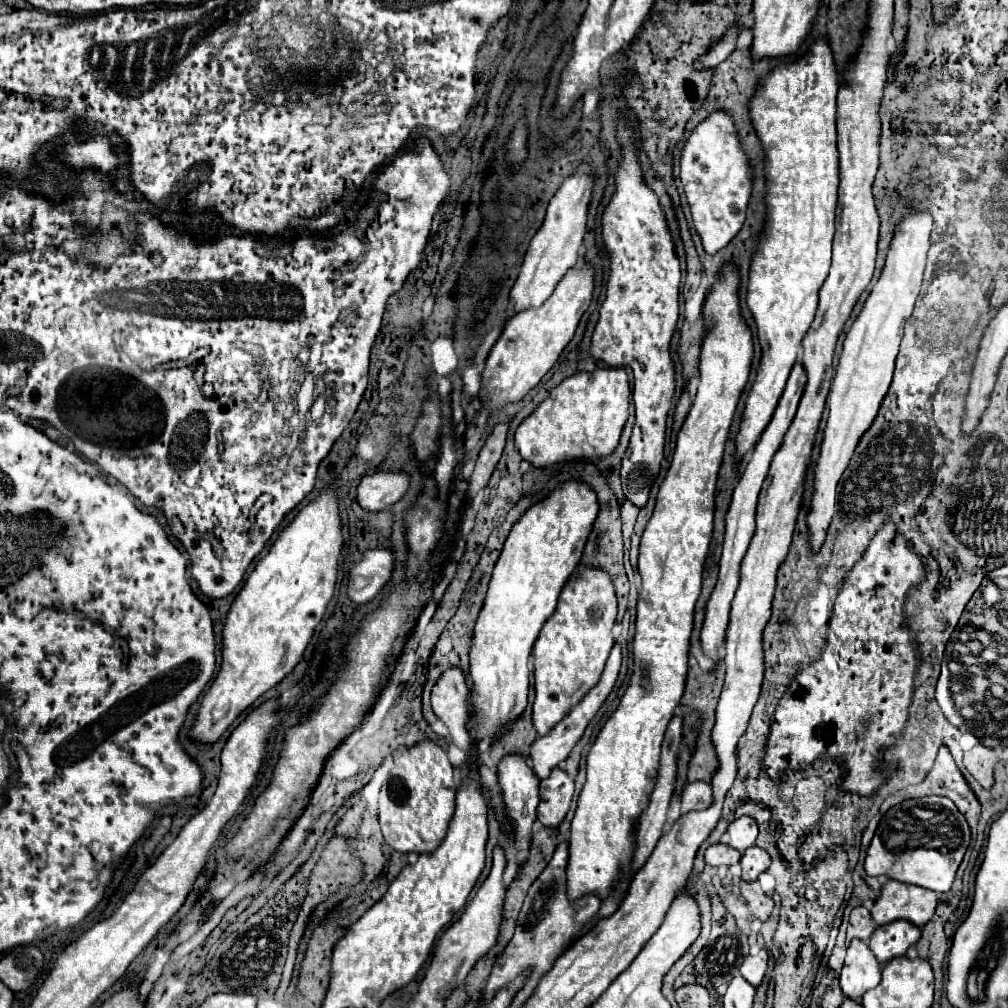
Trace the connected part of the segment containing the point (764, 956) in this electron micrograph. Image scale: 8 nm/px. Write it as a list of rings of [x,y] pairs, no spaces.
[[[760,949],[758,955],[748,955],[748,957],[744,959],[744,963],[742,963],[742,967],[740,967],[740,973],[742,973],[742,977],[744,977],[750,985],[758,987],[758,985],[762,983],[762,979],[764,979],[766,965],[768,965],[768,951],[766,951],[766,949]]]

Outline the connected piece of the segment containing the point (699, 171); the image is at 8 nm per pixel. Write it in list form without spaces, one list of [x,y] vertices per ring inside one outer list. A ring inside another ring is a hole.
[[[724,109],[710,113],[684,141],[680,151],[680,181],[702,247],[708,255],[714,255],[742,229],[754,181],[750,157],[742,149],[734,121]]]

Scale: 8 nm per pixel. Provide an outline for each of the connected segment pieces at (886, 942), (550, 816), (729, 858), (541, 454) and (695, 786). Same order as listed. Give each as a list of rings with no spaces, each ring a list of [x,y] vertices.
[[[892,921],[888,925],[880,925],[870,937],[870,949],[876,955],[878,963],[886,963],[894,957],[906,953],[910,945],[920,939],[920,929],[910,921]]]
[[[562,767],[552,769],[550,777],[540,783],[540,803],[538,803],[538,821],[546,827],[558,827],[570,809],[574,795],[574,779]]]
[[[716,843],[716,845],[710,845],[706,849],[706,863],[708,865],[734,865],[740,861],[740,853],[730,847],[730,845],[724,845],[724,843]]]
[[[596,369],[592,373],[582,371],[566,377],[550,395],[532,411],[516,429],[516,447],[524,459],[536,467],[548,467],[572,457],[606,457],[610,455],[620,439],[622,427],[628,419],[630,401],[630,383],[624,369]]]
[[[696,781],[686,785],[682,793],[682,813],[690,811],[704,811],[712,805],[712,785],[704,781]]]

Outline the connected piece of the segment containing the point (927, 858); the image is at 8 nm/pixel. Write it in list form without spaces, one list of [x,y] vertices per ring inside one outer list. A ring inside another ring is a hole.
[[[948,797],[908,799],[894,805],[880,819],[876,835],[868,847],[864,869],[868,875],[886,875],[894,881],[946,893],[952,887],[956,869],[970,843],[970,827],[964,815]]]

